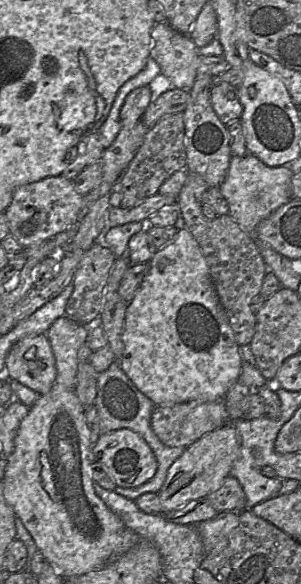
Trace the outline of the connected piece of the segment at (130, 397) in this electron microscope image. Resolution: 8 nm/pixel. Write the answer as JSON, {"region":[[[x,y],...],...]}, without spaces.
{"region":[[[117,361],[113,362],[107,370],[98,374],[97,396],[94,405],[100,416],[101,433],[123,428],[130,429],[144,438],[157,460],[156,473],[149,481],[135,488],[116,486],[116,493],[133,501],[144,493],[158,493],[165,481],[169,467],[183,454],[187,447],[168,447],[159,440],[151,428],[151,415],[156,405],[137,389]]]}

